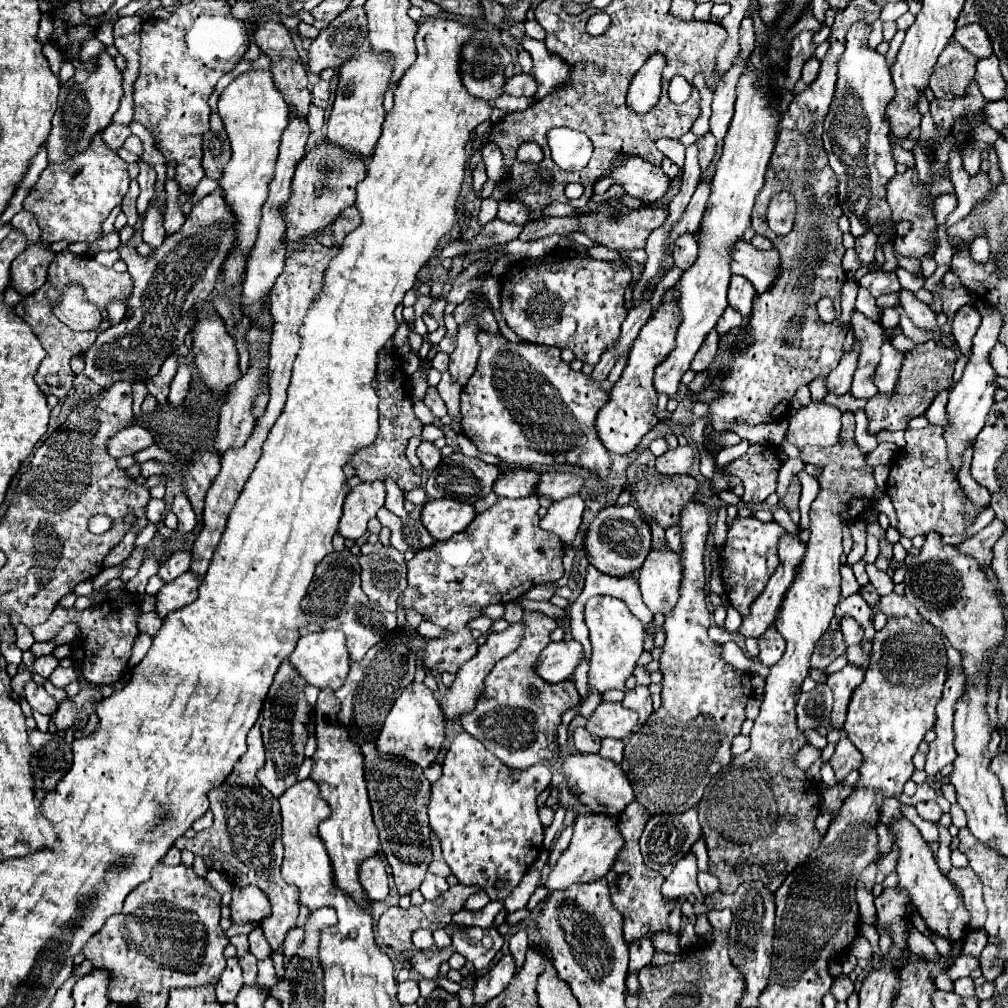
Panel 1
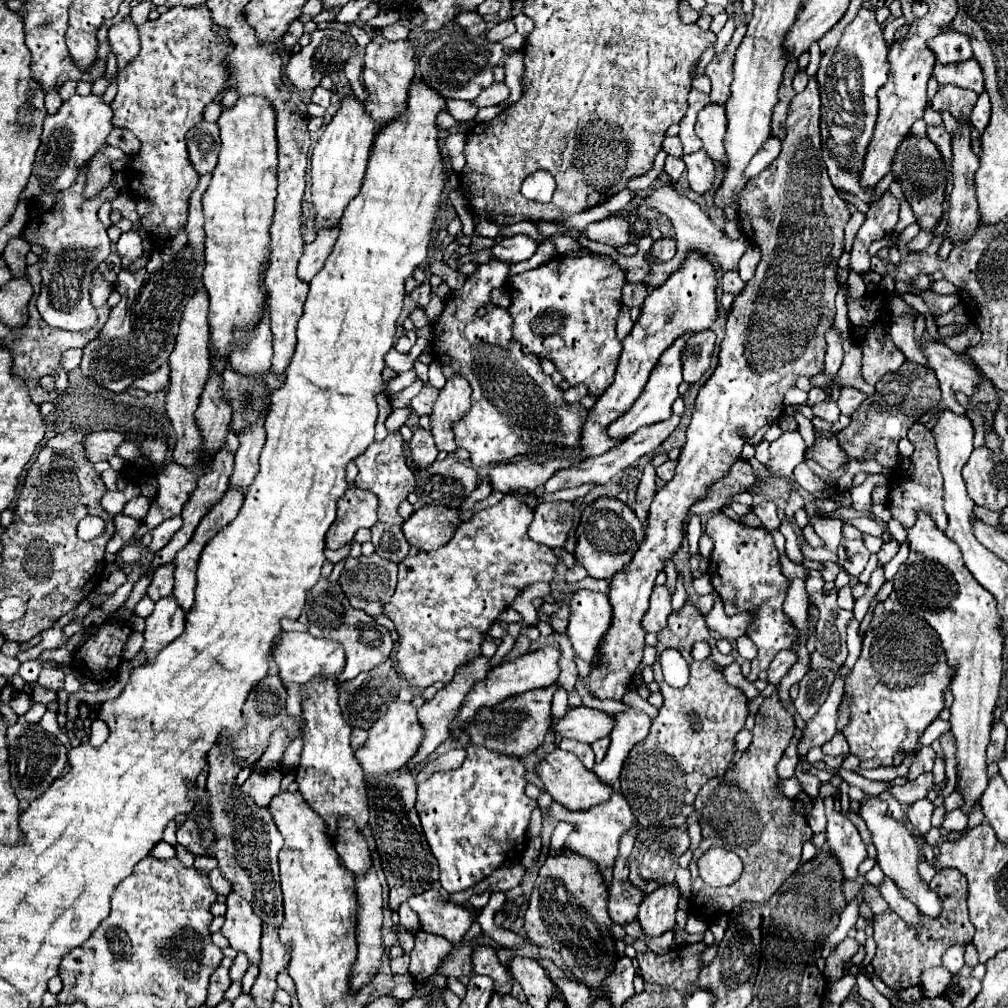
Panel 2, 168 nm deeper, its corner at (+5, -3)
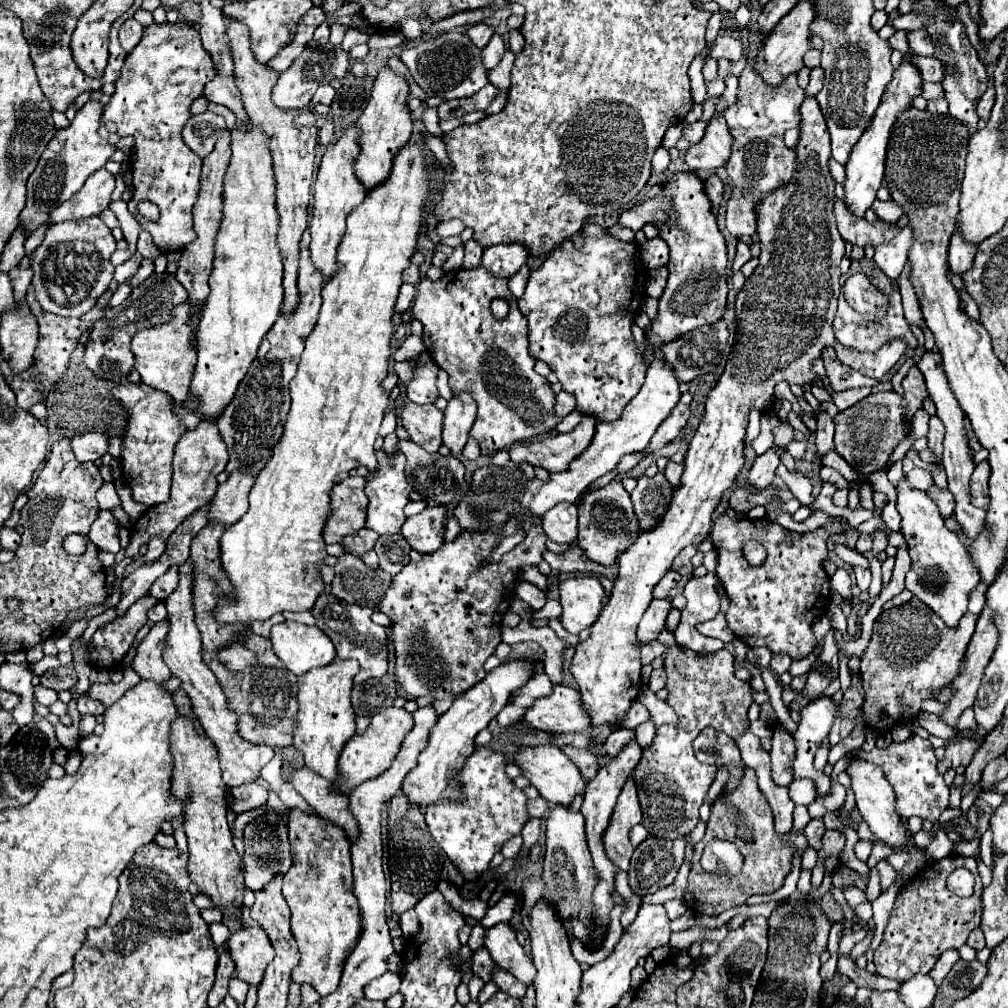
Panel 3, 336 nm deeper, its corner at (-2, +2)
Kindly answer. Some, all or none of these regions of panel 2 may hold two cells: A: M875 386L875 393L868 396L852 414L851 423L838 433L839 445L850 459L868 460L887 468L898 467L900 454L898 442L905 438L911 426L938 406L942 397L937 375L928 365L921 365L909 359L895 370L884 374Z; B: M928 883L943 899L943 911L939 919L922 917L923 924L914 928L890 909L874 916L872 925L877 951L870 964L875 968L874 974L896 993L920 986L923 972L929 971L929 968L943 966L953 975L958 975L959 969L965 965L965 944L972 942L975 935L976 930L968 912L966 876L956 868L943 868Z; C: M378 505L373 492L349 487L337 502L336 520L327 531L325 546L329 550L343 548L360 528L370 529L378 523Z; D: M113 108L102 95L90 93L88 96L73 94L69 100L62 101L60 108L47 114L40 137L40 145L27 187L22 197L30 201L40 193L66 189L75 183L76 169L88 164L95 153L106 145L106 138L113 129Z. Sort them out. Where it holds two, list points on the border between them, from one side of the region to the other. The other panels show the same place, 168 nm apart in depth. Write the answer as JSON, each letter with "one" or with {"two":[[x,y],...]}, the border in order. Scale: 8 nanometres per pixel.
{"A":"one","B":{"two":[[964,945],[956,944],[951,946],[942,956],[942,965]]},"C":"one","D":"one"}

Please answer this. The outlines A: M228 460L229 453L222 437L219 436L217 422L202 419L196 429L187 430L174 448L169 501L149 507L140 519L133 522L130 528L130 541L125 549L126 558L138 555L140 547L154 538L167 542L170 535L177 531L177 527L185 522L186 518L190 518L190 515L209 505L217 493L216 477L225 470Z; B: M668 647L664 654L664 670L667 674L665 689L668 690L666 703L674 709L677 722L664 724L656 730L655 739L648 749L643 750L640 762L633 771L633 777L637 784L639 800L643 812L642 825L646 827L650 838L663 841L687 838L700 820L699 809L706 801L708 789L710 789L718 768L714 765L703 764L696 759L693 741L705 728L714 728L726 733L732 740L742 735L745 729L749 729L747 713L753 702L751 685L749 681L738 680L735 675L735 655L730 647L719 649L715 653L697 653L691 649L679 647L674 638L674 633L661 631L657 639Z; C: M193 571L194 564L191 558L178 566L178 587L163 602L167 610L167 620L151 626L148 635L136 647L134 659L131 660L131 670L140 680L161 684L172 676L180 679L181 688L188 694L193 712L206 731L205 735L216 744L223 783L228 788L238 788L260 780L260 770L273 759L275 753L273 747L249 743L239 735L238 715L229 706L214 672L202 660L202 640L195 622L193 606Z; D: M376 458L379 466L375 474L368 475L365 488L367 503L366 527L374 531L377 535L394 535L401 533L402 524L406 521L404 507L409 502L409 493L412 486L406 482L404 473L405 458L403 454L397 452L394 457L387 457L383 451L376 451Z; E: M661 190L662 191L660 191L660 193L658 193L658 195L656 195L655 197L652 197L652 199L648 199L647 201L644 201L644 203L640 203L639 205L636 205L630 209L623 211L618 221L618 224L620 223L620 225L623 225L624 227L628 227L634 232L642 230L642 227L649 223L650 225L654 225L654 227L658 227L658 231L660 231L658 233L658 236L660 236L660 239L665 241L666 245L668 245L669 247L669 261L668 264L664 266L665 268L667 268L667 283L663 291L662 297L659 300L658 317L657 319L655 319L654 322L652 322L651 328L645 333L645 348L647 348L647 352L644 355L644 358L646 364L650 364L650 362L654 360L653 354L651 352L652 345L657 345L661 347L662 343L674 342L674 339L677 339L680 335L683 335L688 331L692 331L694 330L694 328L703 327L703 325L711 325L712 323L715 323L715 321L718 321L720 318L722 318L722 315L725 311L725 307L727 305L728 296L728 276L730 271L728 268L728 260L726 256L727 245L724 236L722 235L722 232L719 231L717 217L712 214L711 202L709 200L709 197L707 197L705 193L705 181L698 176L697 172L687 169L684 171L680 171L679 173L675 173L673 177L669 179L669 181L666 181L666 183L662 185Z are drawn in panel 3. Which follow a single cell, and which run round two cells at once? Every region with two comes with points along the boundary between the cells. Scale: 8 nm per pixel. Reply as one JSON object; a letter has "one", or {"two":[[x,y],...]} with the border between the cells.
{"A":"one","B":"one","C":{"two":[[167,620],[168,629],[162,644],[161,658],[172,675]]},"D":"one","E":"one"}

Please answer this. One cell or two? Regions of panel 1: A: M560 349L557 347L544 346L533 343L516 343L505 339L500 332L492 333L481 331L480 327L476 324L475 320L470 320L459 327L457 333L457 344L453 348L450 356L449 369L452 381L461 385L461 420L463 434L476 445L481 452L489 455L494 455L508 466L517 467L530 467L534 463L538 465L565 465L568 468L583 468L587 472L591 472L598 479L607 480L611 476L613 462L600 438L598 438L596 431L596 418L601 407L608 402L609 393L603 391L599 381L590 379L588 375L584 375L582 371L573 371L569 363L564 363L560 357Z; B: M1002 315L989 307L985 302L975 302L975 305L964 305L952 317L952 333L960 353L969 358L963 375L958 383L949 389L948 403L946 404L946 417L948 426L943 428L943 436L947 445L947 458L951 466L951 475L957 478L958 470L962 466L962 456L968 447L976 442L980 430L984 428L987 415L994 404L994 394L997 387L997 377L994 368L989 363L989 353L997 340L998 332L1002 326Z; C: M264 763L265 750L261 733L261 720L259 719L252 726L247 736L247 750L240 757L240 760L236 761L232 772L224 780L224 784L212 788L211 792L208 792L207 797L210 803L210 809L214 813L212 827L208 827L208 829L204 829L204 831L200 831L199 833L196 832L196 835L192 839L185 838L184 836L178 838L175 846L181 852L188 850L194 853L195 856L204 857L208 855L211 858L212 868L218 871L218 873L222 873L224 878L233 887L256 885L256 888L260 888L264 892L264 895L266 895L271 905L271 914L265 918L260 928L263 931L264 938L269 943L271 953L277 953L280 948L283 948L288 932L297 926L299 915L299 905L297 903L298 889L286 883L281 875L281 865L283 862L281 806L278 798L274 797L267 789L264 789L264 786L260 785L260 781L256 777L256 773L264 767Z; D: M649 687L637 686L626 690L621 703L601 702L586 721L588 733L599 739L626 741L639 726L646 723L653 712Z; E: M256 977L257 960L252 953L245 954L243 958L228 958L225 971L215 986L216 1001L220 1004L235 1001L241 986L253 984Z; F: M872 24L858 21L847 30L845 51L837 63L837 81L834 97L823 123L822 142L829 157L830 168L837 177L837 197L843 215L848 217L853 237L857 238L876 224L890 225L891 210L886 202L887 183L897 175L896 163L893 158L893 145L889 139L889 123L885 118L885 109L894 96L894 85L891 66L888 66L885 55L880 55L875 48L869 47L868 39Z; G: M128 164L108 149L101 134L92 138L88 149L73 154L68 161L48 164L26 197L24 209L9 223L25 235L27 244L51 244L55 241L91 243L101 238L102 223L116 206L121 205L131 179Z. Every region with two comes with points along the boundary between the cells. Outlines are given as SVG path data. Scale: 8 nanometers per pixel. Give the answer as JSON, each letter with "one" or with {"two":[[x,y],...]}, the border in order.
{"A":{"two":[[481,331],[476,336],[477,344],[480,347],[476,366],[463,388]]},"B":{"two":[[974,305],[979,312],[980,323],[971,340],[969,357]]},"C":"one","D":{"two":[[621,702],[624,706],[634,711],[639,725]]},"E":{"two":[[239,958],[238,963],[242,971],[243,985]]},"F":"one","G":{"two":[[23,209],[26,209],[35,218],[40,233],[39,241]]}}

